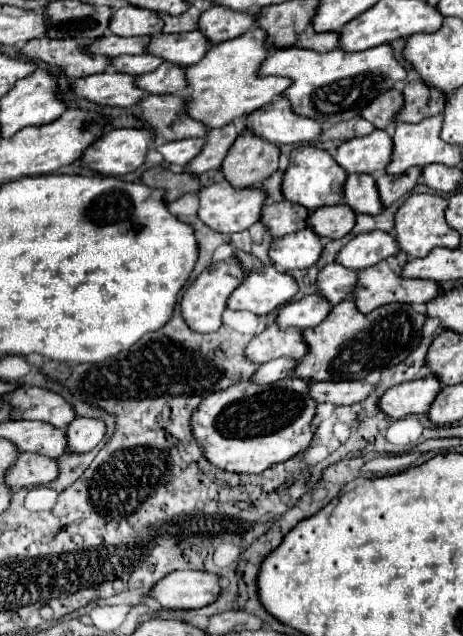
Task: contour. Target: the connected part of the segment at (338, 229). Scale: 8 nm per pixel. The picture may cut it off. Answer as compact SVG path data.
M346 204L338 206L322 206L314 212L308 214L306 224L310 230L314 230L320 238L342 238L346 236L354 224L356 224L356 214L346 208Z

